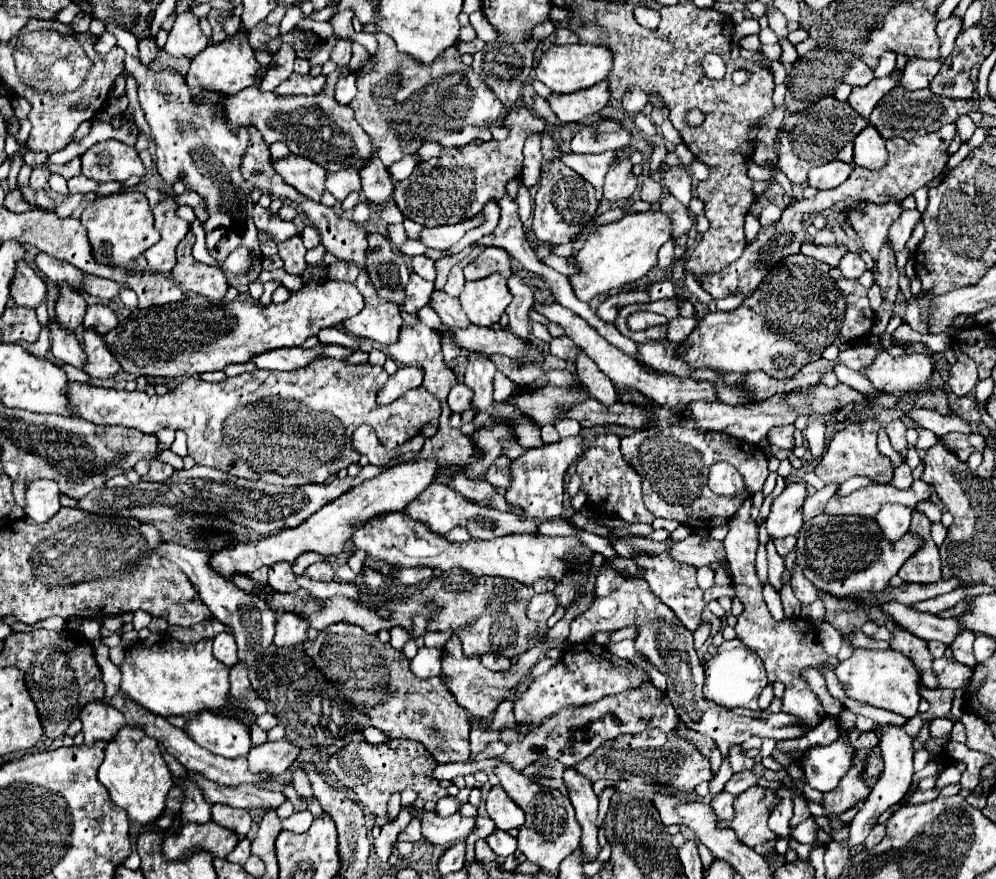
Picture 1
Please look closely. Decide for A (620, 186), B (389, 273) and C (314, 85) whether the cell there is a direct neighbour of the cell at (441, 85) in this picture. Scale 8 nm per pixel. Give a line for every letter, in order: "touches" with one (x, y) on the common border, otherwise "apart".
A: apart
B: apart
C: apart

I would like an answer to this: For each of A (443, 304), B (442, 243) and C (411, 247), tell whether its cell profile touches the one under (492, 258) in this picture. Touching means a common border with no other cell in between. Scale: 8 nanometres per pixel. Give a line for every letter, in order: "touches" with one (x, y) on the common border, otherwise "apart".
A: apart
B: apart
C: apart

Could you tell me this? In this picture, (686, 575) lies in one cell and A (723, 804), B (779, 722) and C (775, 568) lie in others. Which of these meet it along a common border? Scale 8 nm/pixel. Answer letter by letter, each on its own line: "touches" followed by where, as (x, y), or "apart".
A: apart
B: touches (667, 605)
C: apart

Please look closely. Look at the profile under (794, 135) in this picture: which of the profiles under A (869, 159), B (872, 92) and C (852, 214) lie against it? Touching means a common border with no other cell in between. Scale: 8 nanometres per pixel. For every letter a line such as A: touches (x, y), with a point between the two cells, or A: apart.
A: touches (853, 143)
B: touches (856, 110)
C: apart

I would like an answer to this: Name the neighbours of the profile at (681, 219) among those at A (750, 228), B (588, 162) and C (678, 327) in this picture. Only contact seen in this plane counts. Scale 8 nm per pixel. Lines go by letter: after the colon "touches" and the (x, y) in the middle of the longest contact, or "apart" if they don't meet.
A: apart
B: apart
C: apart

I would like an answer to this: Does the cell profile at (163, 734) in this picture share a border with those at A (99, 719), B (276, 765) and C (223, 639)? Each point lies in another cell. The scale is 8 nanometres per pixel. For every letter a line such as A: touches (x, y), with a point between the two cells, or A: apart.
A: touches (120, 711)
B: touches (256, 773)
C: apart

